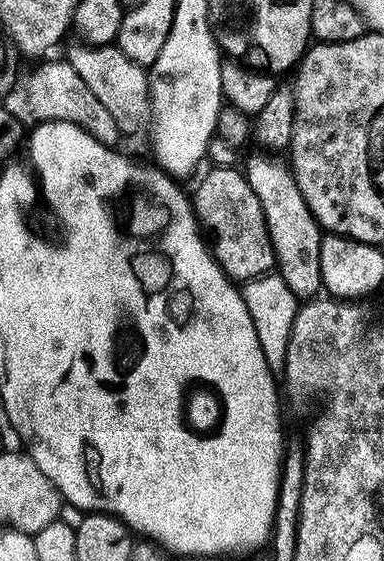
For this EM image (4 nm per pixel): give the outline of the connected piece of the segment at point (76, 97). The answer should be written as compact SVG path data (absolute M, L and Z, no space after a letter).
M66 59L50 60L43 62L48 64L41 65L27 80L27 104L36 116L34 119L39 122L69 122L102 141L119 138L121 133L117 122L113 122L109 110L105 110L97 94L89 90L89 85L77 74L77 70L73 70L73 66Z

